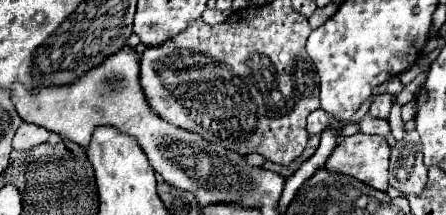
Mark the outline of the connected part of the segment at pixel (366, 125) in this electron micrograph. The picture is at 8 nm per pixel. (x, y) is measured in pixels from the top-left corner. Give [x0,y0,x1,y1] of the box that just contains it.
[358,114,390,136]

